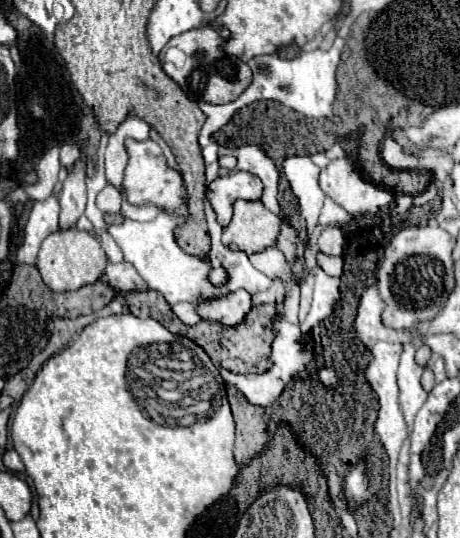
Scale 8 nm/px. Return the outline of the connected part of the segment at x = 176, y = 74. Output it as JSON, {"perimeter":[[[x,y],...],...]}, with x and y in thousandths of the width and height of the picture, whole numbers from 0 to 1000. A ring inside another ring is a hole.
{"perimeter":[[[433,50],[433,54],[415,54],[407,61],[380,65],[363,80],[363,87],[389,87],[407,102],[402,121],[393,128],[354,113],[359,91],[346,99],[346,110],[350,110],[354,132],[420,188],[446,188],[446,191],[459,191],[459,195],[480,195],[480,191],[493,191],[493,188],[511,188],[511,180],[520,180],[520,173],[528,173],[528,165],[537,165],[537,158],[546,158],[546,151],[550,151],[550,136],[546,136],[537,117],[528,117],[515,106],[493,106],[480,95],[480,69],[459,50]]]}

